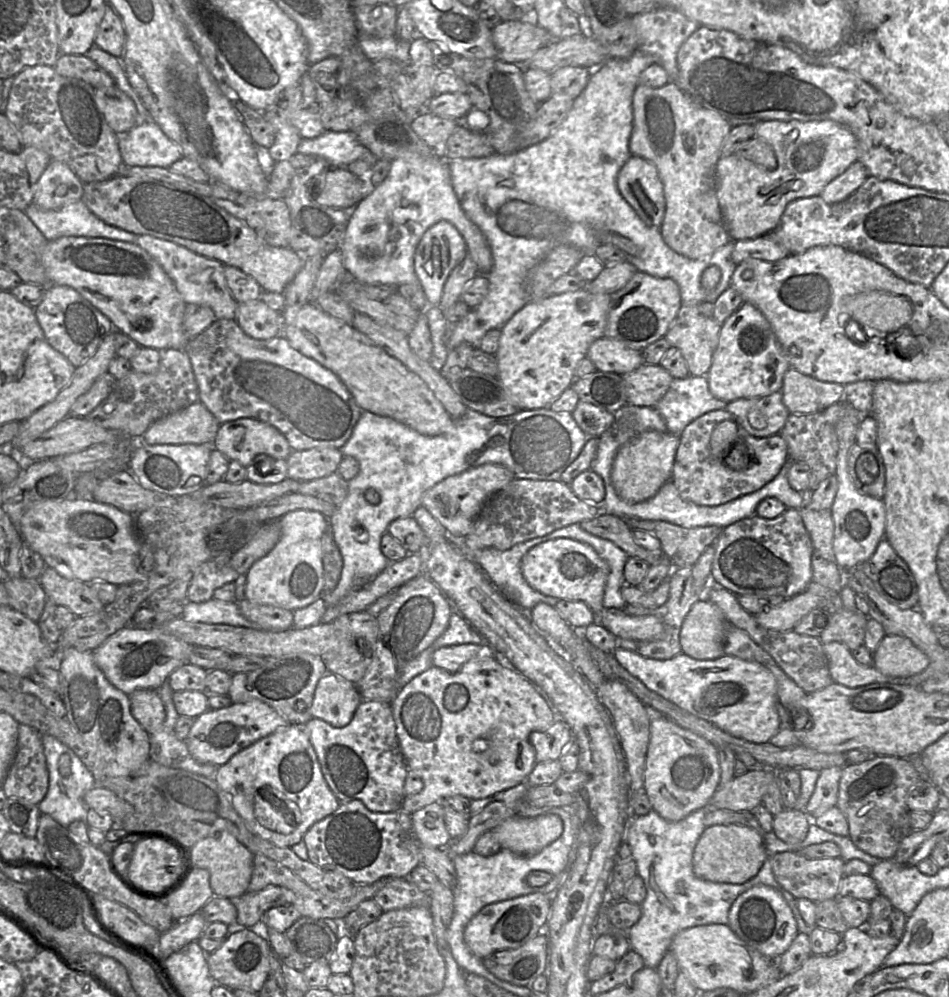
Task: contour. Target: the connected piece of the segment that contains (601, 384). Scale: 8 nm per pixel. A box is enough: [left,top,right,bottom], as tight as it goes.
[571,370,628,413]

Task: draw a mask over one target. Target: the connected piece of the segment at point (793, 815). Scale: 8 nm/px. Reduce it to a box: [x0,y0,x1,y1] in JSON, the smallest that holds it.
[773,809,811,844]

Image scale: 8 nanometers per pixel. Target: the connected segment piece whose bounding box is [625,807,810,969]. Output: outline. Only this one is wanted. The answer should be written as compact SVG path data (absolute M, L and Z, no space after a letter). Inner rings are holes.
M708 807L693 811L684 819L670 822L654 810L646 815L630 816L625 840L629 844L637 874L646 887L646 898L641 904L640 919L628 930L632 950L637 952L646 967L657 968L669 950L672 939L680 931L706 924L728 924L729 909L737 897L756 885L767 885L778 890L792 910L799 932L808 932L797 907L796 898L775 879L769 854L759 872L744 883L717 883L699 879L693 871L693 853L702 833Z

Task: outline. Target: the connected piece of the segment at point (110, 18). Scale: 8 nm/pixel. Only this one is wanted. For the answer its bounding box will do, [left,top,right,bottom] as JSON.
[94,3,126,60]

